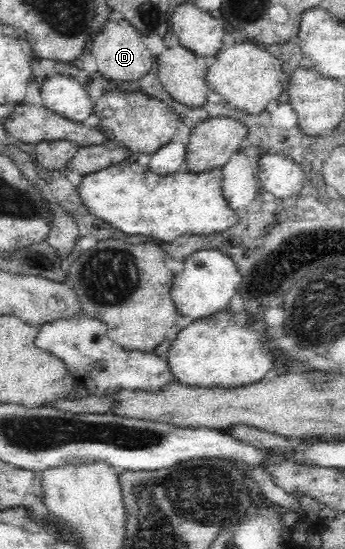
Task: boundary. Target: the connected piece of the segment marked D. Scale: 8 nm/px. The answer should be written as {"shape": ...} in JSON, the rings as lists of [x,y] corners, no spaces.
{"shape":[[[121,20],[119,23],[106,22],[101,30],[93,37],[91,54],[94,55],[98,65],[98,72],[106,81],[123,81],[130,83],[142,79],[154,65],[155,57],[143,44],[141,34],[129,21]]]}

